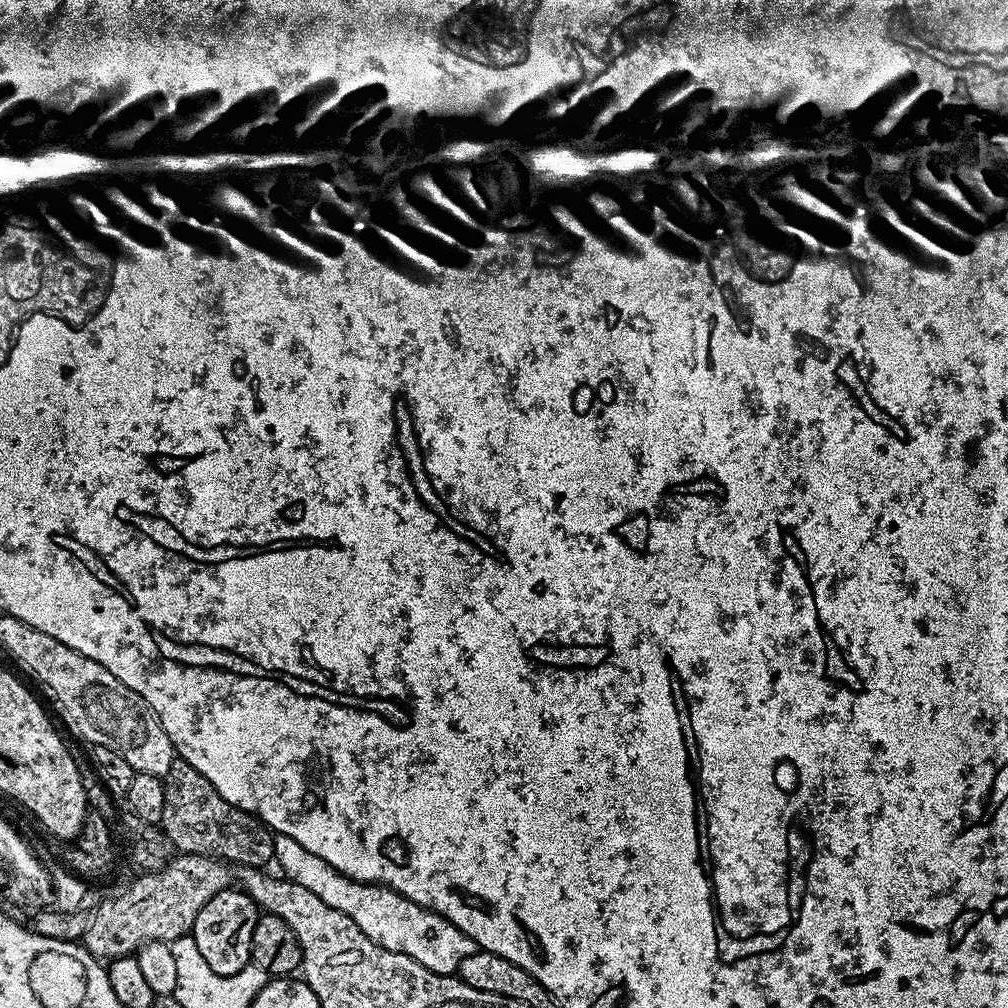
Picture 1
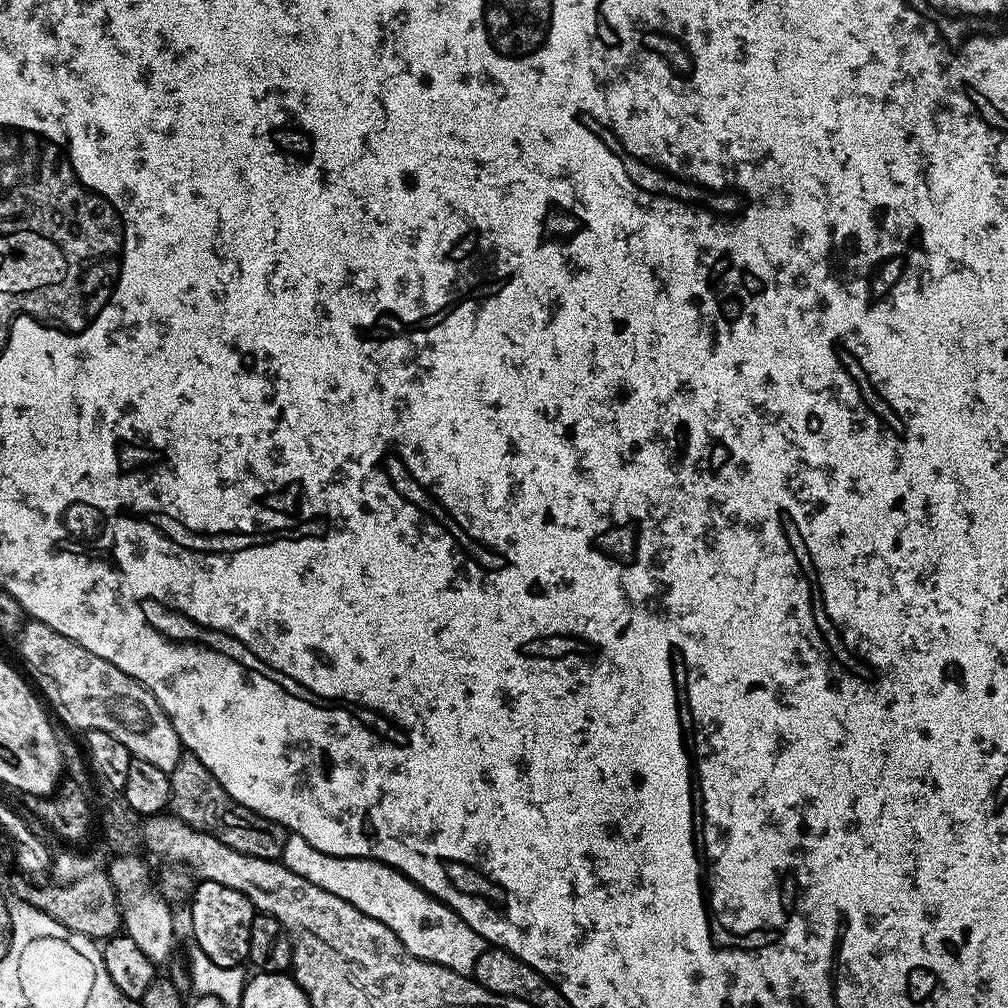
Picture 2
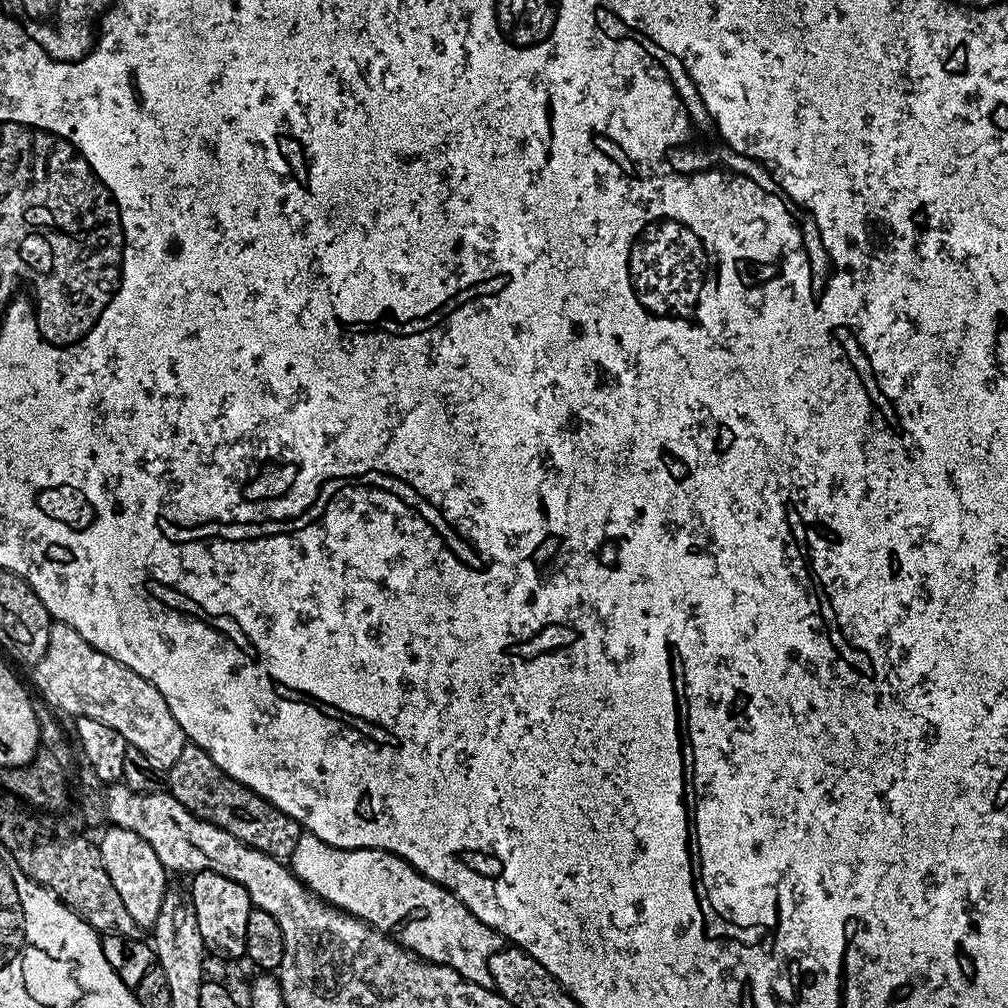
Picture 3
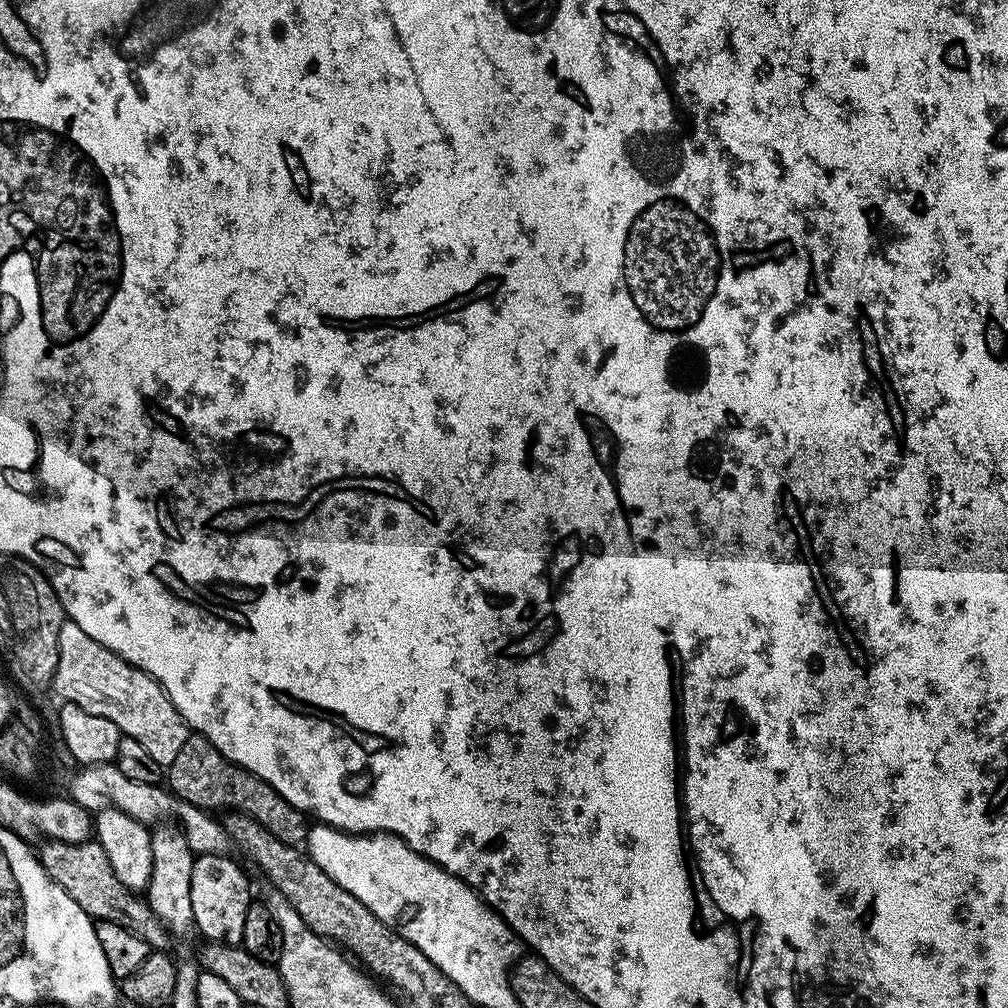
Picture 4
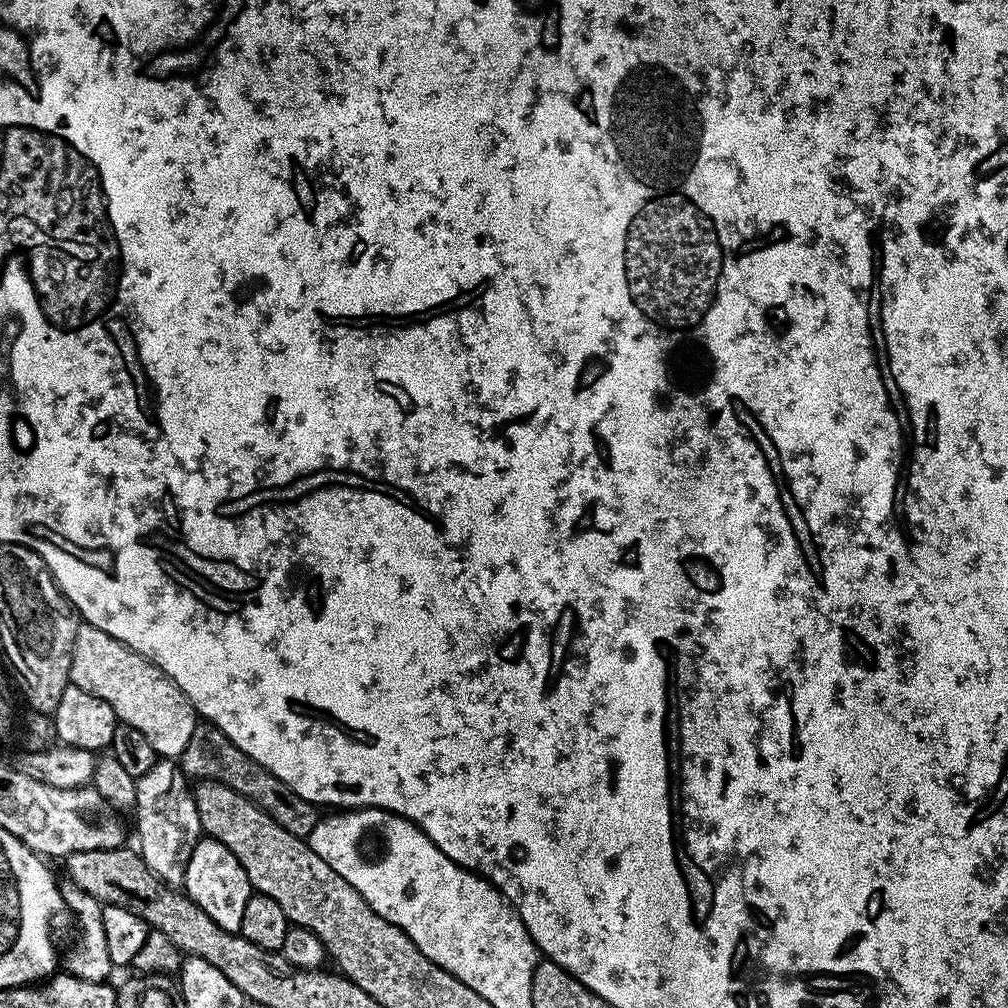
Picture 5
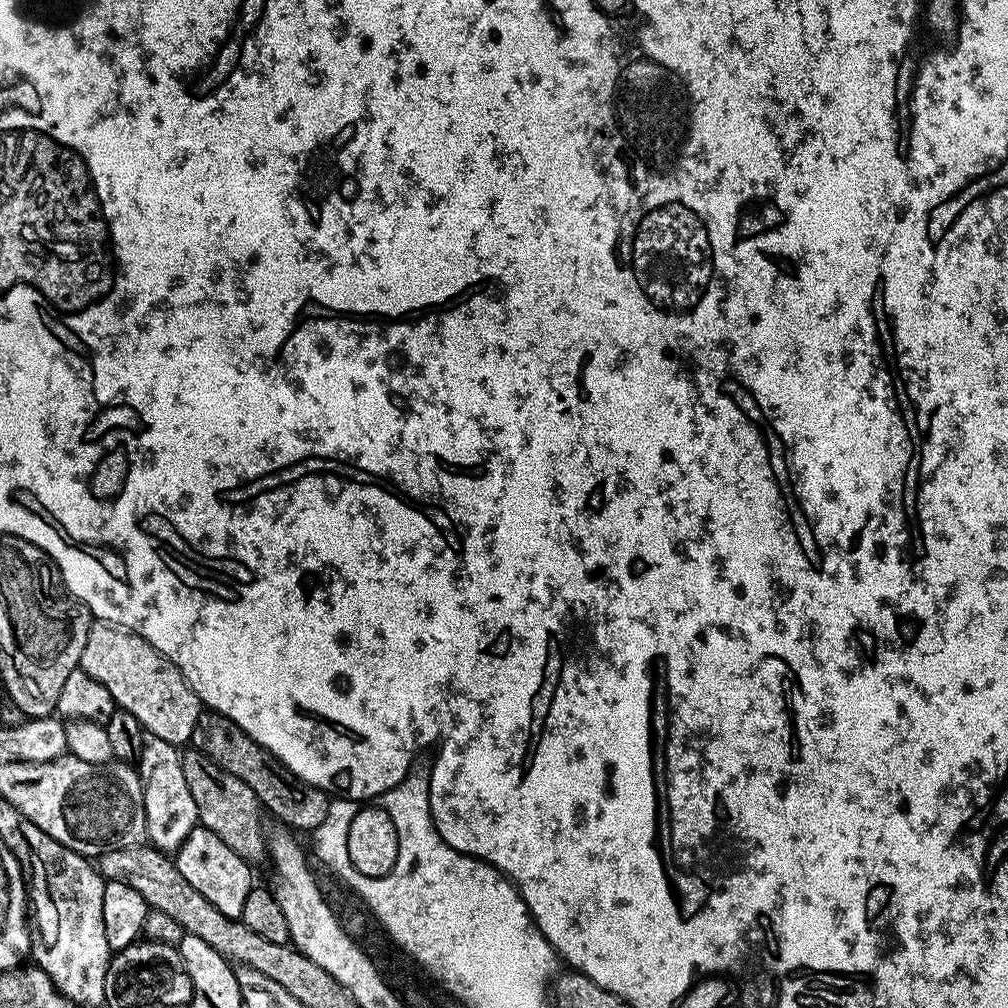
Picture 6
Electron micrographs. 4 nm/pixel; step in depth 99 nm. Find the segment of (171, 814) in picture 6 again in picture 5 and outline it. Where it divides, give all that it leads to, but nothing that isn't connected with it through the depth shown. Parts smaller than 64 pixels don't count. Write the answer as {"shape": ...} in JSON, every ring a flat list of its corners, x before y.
{"shape":[[160,758,154,766,150,766,150,770,146,770,146,774,139,776,136,790,134,814,136,836,140,839,140,856,162,883,169,886,183,885,190,854,202,838,198,806,195,795,190,791,189,777,181,772,175,759]]}

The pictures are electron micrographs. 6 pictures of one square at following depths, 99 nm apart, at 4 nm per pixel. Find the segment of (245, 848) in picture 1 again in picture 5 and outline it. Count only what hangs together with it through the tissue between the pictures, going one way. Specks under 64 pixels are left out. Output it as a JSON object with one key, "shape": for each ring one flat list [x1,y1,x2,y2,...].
{"shape":[[197,723,194,734,190,734,190,742,186,742,186,750,182,750,178,758,178,763,181,772,193,781,213,780,222,782,222,786,230,786,230,790,238,790,238,794,254,802,254,806,270,814,270,818,274,818,278,826,290,830,290,834,295,836,308,837,316,823,322,819,321,809,317,805,294,794,294,790,290,790,286,782,274,778,274,774,270,774,266,766,258,766,254,758,238,750,238,746,234,746,234,742,230,742,230,738,226,738,226,734,222,734,222,730,218,730,213,724]]}

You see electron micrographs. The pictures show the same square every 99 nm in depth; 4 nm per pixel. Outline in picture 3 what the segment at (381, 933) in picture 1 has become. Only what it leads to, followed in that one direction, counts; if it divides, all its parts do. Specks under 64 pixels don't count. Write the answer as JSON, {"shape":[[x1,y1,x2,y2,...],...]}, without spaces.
{"shape":[[301,834,298,846,294,846,290,867,309,892,328,901,340,911,365,920,379,932,391,936,397,944,404,945,419,959,450,966,463,980,469,980,472,984,480,984,484,988,493,987,488,963,502,947,502,937,490,926,478,922,478,918,474,918,474,914,464,908,455,892,449,892,441,884,435,884,433,880,414,870,402,857,377,848,335,848,322,842,317,836]]}

